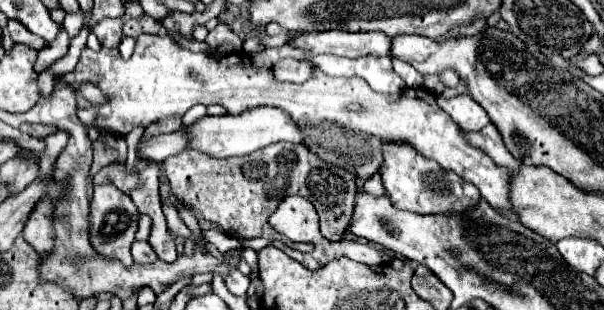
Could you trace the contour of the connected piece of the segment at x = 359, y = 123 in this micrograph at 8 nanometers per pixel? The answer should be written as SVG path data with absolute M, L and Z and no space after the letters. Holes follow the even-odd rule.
M138 35L136 37L136 49L130 59L124 59L118 49L100 49L98 53L84 47L80 61L72 73L66 75L56 75L54 81L68 83L74 91L78 91L78 85L84 81L90 81L94 85L100 85L102 91L108 95L108 103L102 107L92 107L90 103L78 103L80 109L94 109L96 111L96 121L88 125L88 129L98 129L98 131L108 131L114 135L128 135L134 125L144 125L148 127L150 123L170 117L170 115L184 115L192 105L212 105L218 103L222 105L230 115L240 115L242 111L254 109L254 107L278 107L284 113L290 115L290 119L298 125L298 129L304 135L304 145L318 157L322 157L328 165L338 165L346 171L350 171L358 181L372 177L380 167L382 167L382 143L410 143L420 155L426 159L436 161L448 171L458 173L464 181L472 183L478 187L482 199L486 199L494 209L500 211L510 211L510 199L508 199L508 181L512 171L506 167L498 167L486 153L482 153L476 147L470 147L464 137L462 129L450 119L446 111L436 103L436 95L428 89L404 89L402 93L396 95L384 95L376 93L362 77L330 77L318 67L312 67L312 75L308 81L302 85L296 83L284 83L278 81L272 73L272 69L264 67L254 67L248 55L244 53L232 53L222 59L214 59L214 55L198 55L182 49L170 35ZM350 105L360 105L360 111L350 111Z

